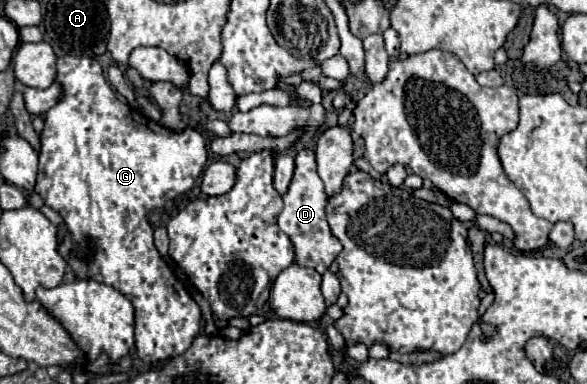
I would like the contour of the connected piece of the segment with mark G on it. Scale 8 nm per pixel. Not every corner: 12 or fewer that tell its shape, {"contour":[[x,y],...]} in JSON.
{"contour":[[58,58],[36,192],[76,278],[134,306],[138,358],[182,354],[200,308],[148,212],[208,148]]}

